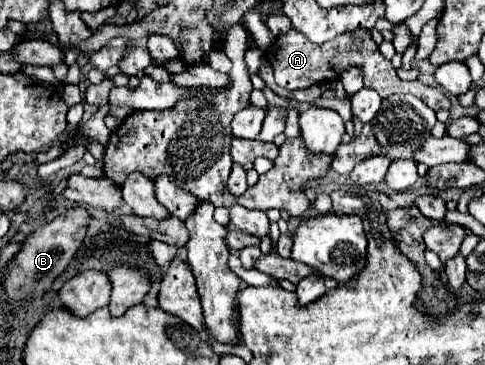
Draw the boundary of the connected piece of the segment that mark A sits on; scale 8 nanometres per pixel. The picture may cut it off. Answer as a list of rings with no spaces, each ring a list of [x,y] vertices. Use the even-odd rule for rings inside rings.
[[[292,29],[288,33],[278,35],[276,43],[272,45],[272,49],[268,51],[266,57],[274,67],[276,83],[280,87],[286,87],[286,89],[292,89],[292,91],[336,81],[342,75],[342,71],[358,67],[364,73],[364,87],[370,87],[370,89],[378,91],[378,95],[382,95],[384,99],[394,95],[394,93],[412,93],[418,99],[422,99],[434,111],[450,109],[450,101],[440,87],[424,85],[418,79],[414,79],[414,81],[400,79],[396,75],[396,69],[392,67],[392,63],[378,51],[378,45],[372,41],[370,31],[366,31],[366,29],[354,29],[354,31],[342,33],[336,39],[332,39],[330,43],[324,43],[324,45],[312,45],[302,33]]]

